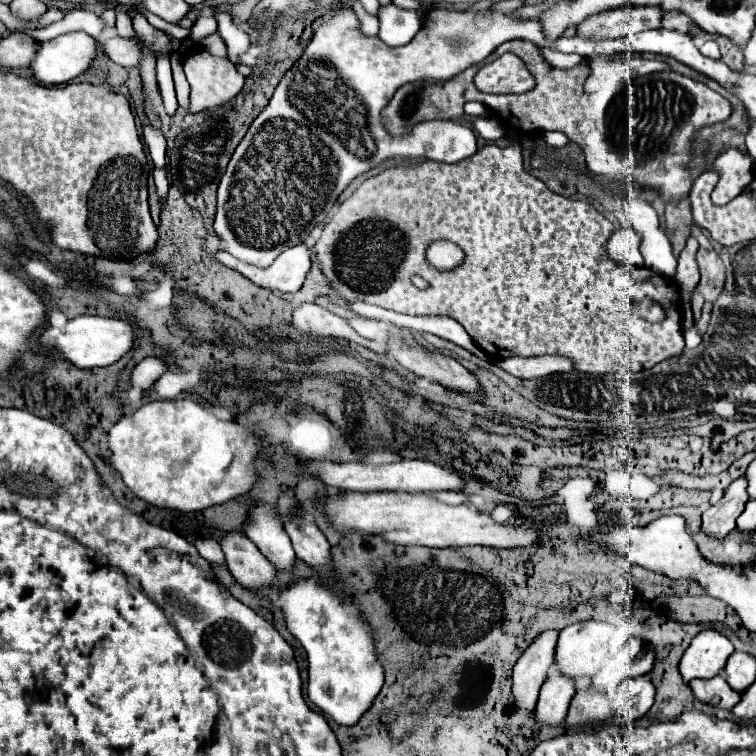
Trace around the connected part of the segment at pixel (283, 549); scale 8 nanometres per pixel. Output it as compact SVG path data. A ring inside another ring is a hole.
M261 504L249 514L245 522L245 534L279 572L293 572L297 558L291 540L269 506Z

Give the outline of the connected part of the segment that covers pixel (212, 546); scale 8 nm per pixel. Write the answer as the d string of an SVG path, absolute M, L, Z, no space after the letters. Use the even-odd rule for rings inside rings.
M203 538L195 542L199 554L211 564L211 566L225 566L225 556L221 552L221 546L213 538Z

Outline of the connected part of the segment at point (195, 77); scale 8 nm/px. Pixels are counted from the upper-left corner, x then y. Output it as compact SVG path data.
M195 46L195 50L191 50L191 54L187 54L183 66L185 66L185 76L191 84L191 104L193 104L193 114L197 112L209 112L215 108L221 108L225 104L229 104L243 88L245 76L235 68L235 64L231 64L227 58L219 58L213 56L211 52L207 52L205 48Z

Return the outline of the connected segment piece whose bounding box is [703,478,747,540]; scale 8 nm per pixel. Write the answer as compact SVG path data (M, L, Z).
M737 478L725 490L723 498L715 506L703 512L703 532L707 536L715 536L717 540L723 540L735 528L735 520L743 512L747 502L745 488L747 482L743 478Z

